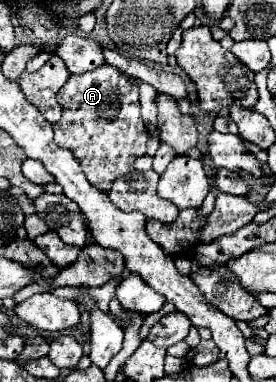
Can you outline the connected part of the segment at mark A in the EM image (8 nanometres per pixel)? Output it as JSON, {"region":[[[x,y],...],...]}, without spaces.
{"region":[[[98,66],[92,72],[72,74],[68,82],[58,90],[56,96],[58,104],[62,106],[62,118],[54,124],[54,142],[62,148],[74,152],[80,160],[84,174],[88,176],[90,184],[96,184],[100,190],[108,192],[112,182],[118,176],[128,174],[134,168],[134,160],[146,154],[146,126],[140,118],[140,100],[138,100],[138,86],[132,84],[124,74],[110,66]]]}

